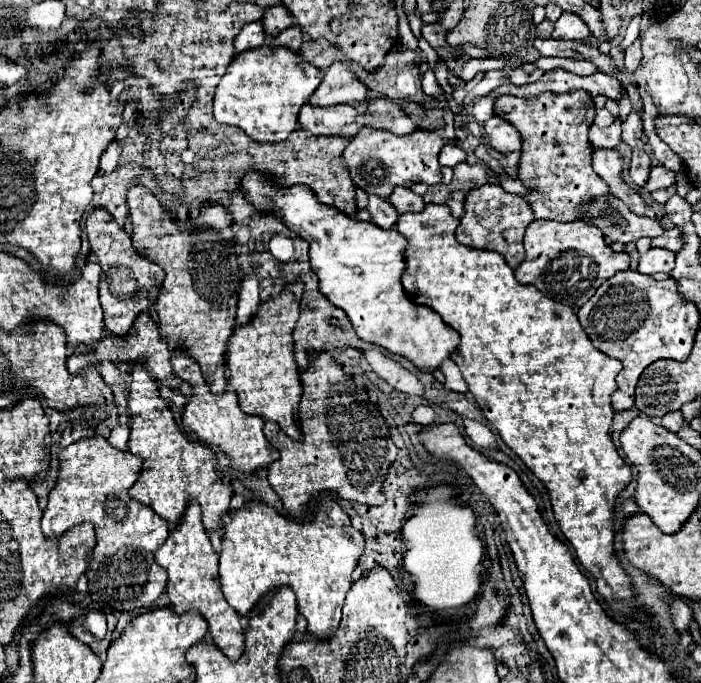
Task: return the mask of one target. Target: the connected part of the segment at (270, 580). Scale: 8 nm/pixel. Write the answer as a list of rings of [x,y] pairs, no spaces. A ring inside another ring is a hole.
[[[322,496],[316,502],[316,512],[312,520],[292,520],[276,512],[264,502],[246,502],[238,508],[232,518],[224,524],[222,552],[220,552],[220,586],[228,604],[242,616],[248,616],[252,606],[276,586],[288,586],[296,592],[298,610],[308,620],[308,632],[328,640],[340,626],[340,612],[344,598],[352,586],[352,572],[364,552],[364,536],[350,524],[348,514],[330,496]]]

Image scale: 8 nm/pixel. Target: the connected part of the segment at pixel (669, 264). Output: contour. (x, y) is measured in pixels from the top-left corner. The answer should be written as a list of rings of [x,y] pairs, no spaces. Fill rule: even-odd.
[[[650,248],[646,254],[640,256],[638,272],[642,274],[656,274],[656,272],[666,272],[670,274],[674,268],[674,252],[662,250],[662,248]]]

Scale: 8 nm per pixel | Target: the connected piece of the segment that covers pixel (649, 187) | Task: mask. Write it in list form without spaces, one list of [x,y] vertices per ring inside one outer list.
[[[654,166],[652,172],[650,172],[650,178],[644,186],[646,192],[654,192],[658,188],[668,188],[668,186],[674,186],[676,182],[676,174],[664,166]]]

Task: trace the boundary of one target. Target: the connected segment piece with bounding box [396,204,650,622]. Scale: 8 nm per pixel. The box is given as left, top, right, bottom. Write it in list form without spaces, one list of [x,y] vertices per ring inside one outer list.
[[[426,204],[426,208],[418,214],[414,212],[406,212],[400,216],[396,230],[408,240],[408,246],[404,250],[404,258],[406,258],[406,270],[402,274],[402,286],[406,290],[406,294],[410,296],[410,300],[414,300],[414,304],[422,304],[432,308],[434,312],[440,314],[440,318],[444,320],[444,324],[448,324],[450,328],[454,328],[460,334],[460,344],[458,350],[454,352],[454,356],[450,356],[462,370],[462,376],[468,384],[468,390],[472,392],[472,396],[476,398],[478,406],[482,408],[484,416],[488,418],[488,422],[500,432],[502,440],[518,454],[518,458],[534,472],[534,476],[538,480],[544,482],[548,494],[550,494],[550,502],[552,502],[552,510],[554,510],[554,518],[560,524],[562,534],[568,538],[568,542],[574,546],[576,556],[580,560],[580,564],[596,578],[596,590],[598,594],[620,614],[624,616],[634,616],[640,622],[650,622],[648,614],[644,612],[642,606],[636,604],[634,600],[634,588],[632,588],[632,578],[626,574],[626,570],[620,566],[620,560],[616,558],[616,550],[614,550],[614,508],[616,508],[616,498],[618,494],[630,484],[632,480],[632,468],[620,458],[620,454],[616,452],[616,446],[612,442],[612,438],[608,438],[610,426],[612,426],[612,418],[614,418],[614,410],[610,406],[610,396],[616,390],[616,376],[622,370],[620,360],[610,358],[606,354],[602,354],[600,350],[596,350],[592,346],[592,342],[588,340],[586,332],[582,330],[578,316],[574,314],[572,308],[566,308],[554,300],[548,300],[542,292],[538,292],[534,286],[522,286],[516,278],[514,278],[514,270],[504,262],[504,258],[498,252],[488,252],[488,250],[476,250],[476,248],[468,248],[456,242],[454,238],[454,230],[458,226],[458,218],[454,218],[448,210],[446,204]]]

